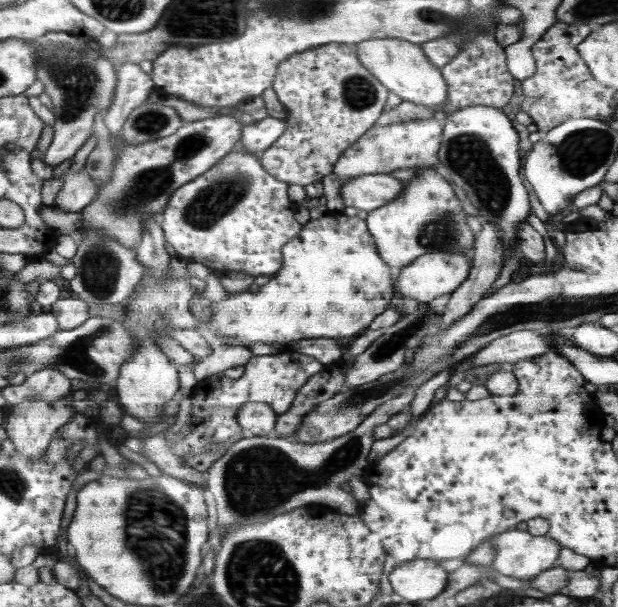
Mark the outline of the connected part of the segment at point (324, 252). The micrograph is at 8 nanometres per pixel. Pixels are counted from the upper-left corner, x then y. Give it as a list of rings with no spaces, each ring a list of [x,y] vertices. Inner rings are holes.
[[[329,213],[319,219],[311,219],[296,238],[284,247],[284,267],[274,274],[258,293],[230,293],[226,300],[217,302],[218,310],[209,322],[216,337],[230,337],[239,346],[258,342],[289,345],[304,337],[352,337],[369,327],[374,318],[390,307],[393,282],[389,264],[377,250],[373,235],[366,223],[358,216],[330,217]]]

